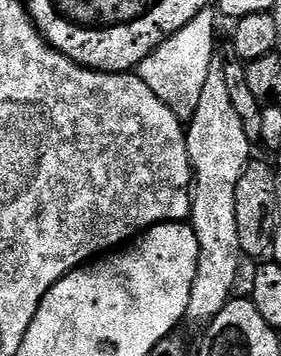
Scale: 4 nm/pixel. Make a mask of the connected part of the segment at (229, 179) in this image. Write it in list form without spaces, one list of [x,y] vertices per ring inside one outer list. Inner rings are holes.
[[[213,59],[202,94],[198,97],[198,110],[194,110],[186,124],[188,153],[192,163],[194,187],[190,223],[198,238],[198,270],[190,290],[187,319],[199,326],[207,326],[233,299],[236,279],[240,276],[242,253],[238,242],[238,214],[234,214],[234,194],[238,194],[238,178],[253,159],[253,141],[246,138],[246,126],[234,110],[230,90],[226,90],[224,60]]]

